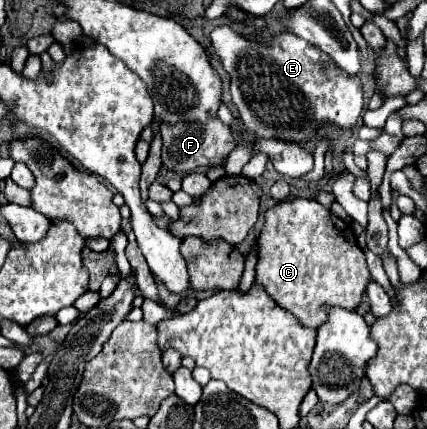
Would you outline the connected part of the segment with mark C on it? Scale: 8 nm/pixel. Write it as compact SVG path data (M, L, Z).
M292 199L282 201L266 211L266 223L258 239L258 265L256 279L264 285L266 293L286 311L294 313L298 321L306 327L318 327L326 321L322 305L336 305L354 311L364 295L366 283L370 279L364 251L354 237L352 225L336 217L328 207L320 205L316 199Z

